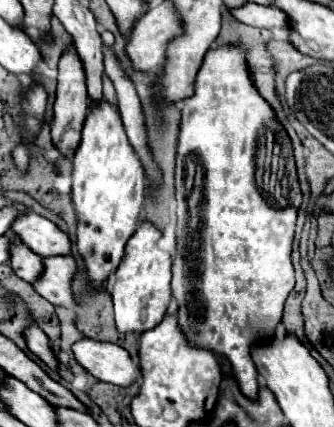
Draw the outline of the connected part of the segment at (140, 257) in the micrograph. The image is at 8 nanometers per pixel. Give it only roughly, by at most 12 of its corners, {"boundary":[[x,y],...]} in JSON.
{"boundary":[[144,220],[114,274],[118,332],[144,332],[164,316],[172,256]]}

